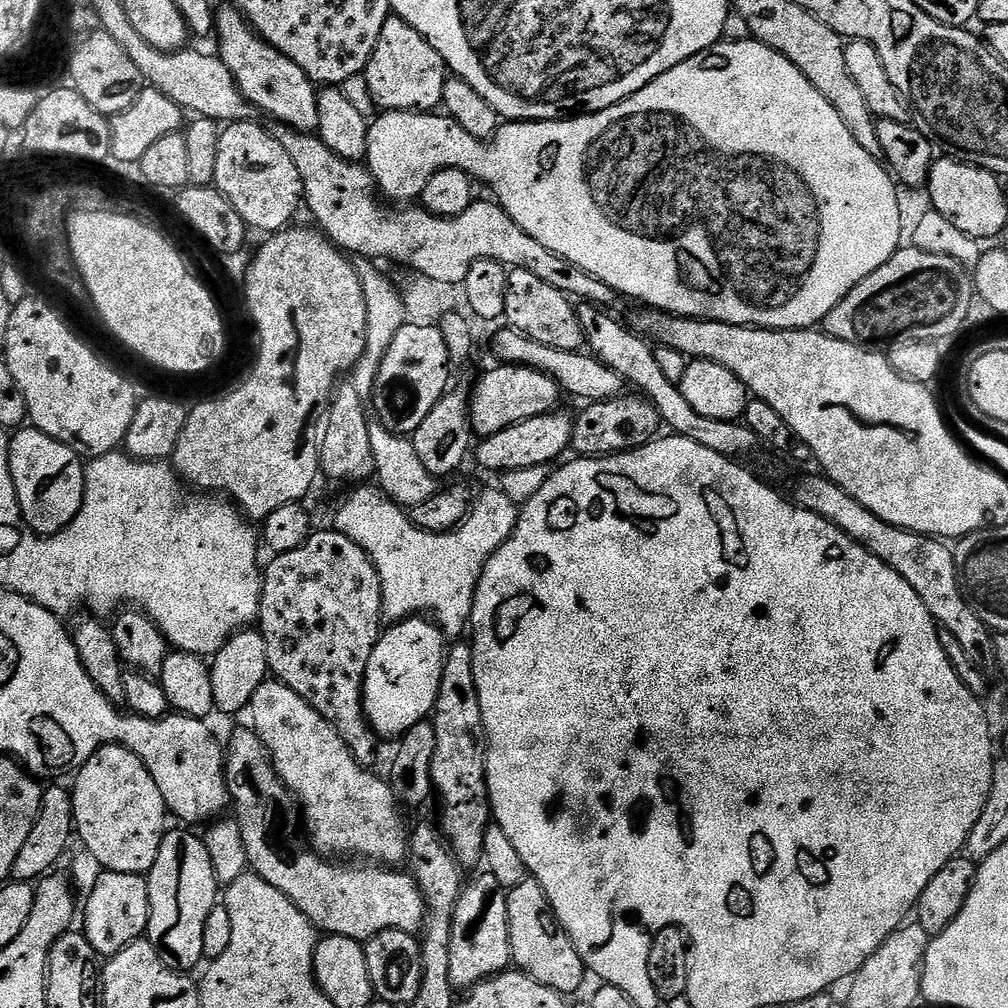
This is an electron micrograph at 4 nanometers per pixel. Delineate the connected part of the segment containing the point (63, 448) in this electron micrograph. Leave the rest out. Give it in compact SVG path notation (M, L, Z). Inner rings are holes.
M31 426L21 427L11 433L8 441L10 478L14 478L16 500L28 529L37 536L51 538L58 534L82 510L84 501L85 461L70 446L50 438L42 430Z

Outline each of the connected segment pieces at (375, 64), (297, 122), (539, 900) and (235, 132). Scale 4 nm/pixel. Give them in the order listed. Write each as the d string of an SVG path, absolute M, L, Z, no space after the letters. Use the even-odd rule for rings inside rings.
M389 15L388 21L382 26L382 34L378 34L378 42L370 54L370 62L365 66L362 75L366 78L368 89L377 109L386 112L432 112L444 103L444 87L450 78L450 73L444 63L442 54L401 18Z
M234 6L216 12L214 40L220 43L218 55L221 62L226 66L226 70L230 70L230 74L234 74L238 90L255 111L257 108L258 111L273 116L273 121L287 124L298 132L316 132L318 88L304 73L302 66L298 66L298 62L290 62L286 54L274 50L272 44L261 40Z
M531 878L523 880L508 892L508 925L512 963L519 971L561 994L576 992L583 986L586 969L582 958L578 950L574 950L574 942L570 942L566 930L558 922L546 898L546 890L542 890L538 881Z
M232 122L221 131L214 186L242 214L249 229L275 234L291 225L296 207L301 207L300 175L275 135L252 123Z

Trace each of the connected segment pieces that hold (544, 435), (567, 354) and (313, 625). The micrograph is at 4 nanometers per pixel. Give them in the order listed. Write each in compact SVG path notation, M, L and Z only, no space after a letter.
M553 410L526 418L506 430L498 430L498 434L485 436L475 445L474 460L481 464L488 472L512 472L519 474L523 468L538 466L539 464L551 465L552 460L559 461L565 451L569 451L572 442L573 417L567 416L561 410Z
M507 326L496 336L492 348L501 365L514 364L526 368L533 368L542 374L546 374L560 385L565 393L577 396L583 402L595 402L598 400L613 400L615 396L625 391L626 381L617 372L610 370L601 360L587 351L581 350L554 350L554 346L542 346L542 342L534 342L529 336L523 336L516 328Z
M335 530L313 531L298 550L282 552L271 559L268 569L265 567L262 572L258 617L258 631L266 642L268 671L332 724L356 761L371 765L378 737L364 715L364 675L366 666L370 666L370 654L382 635L382 590L378 570L362 546Z

